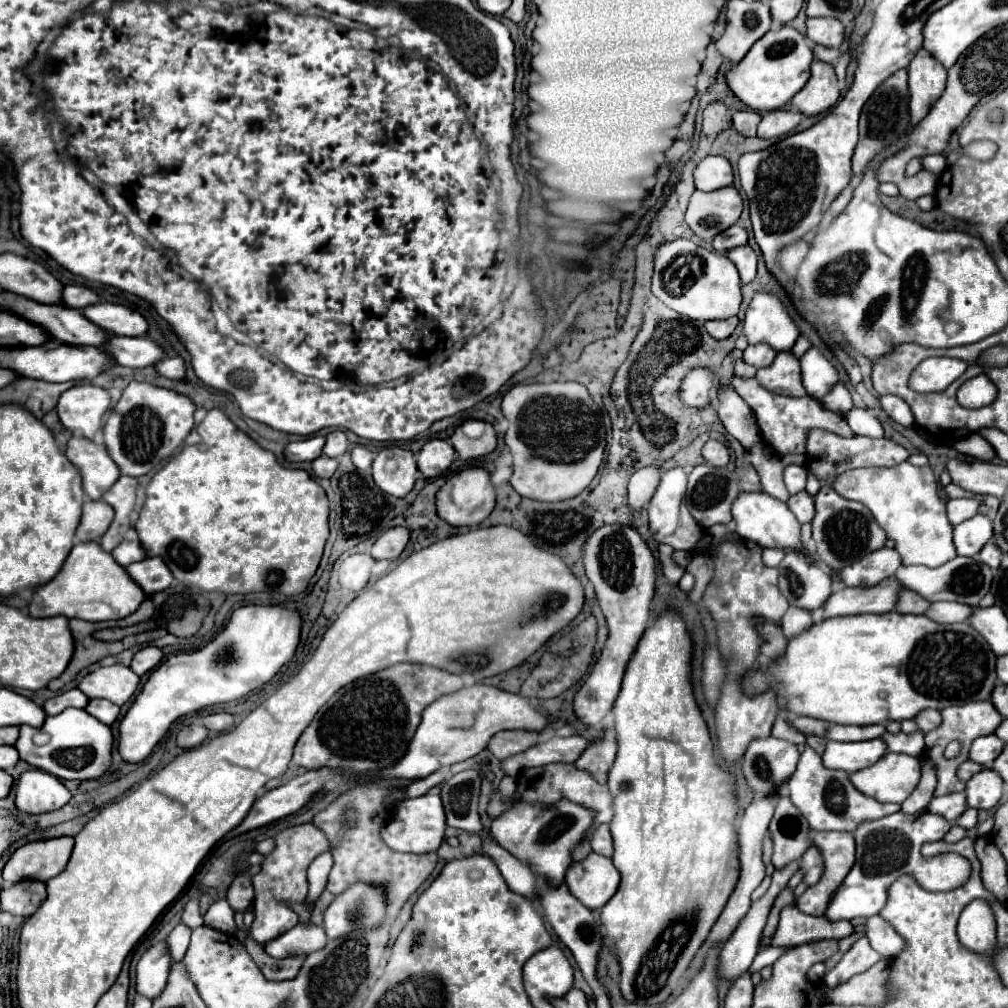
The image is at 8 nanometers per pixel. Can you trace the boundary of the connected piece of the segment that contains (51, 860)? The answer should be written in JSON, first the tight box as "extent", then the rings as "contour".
{"extent":[3,837,73,885],"contour":[[[55,837],[19,847],[3,869],[5,883],[11,885],[21,879],[49,881],[65,869],[73,845],[73,837]]]}

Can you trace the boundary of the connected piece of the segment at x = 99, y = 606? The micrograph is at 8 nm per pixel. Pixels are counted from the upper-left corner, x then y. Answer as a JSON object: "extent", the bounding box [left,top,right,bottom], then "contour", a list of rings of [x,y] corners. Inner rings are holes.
{"extent":[29,543,147,621],"contour":[[[77,543],[61,571],[51,583],[35,589],[33,601],[29,605],[29,615],[37,619],[63,615],[67,619],[83,619],[83,621],[109,621],[123,619],[137,611],[137,607],[147,599],[145,591],[137,587],[131,575],[123,565],[119,565],[111,553],[105,553],[99,543]]]}

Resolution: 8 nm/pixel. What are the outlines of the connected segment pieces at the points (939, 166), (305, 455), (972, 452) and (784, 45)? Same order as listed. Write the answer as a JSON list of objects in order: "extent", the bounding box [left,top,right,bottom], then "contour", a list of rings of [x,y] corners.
[{"extent":[923,155,947,175],"contour":[[[929,155],[923,159],[923,167],[935,175],[941,175],[943,169],[947,167],[947,159],[945,155]]]},{"extent":[285,437,325,461],"contour":[[[309,437],[303,441],[293,441],[285,447],[285,459],[287,461],[315,461],[321,457],[325,445],[325,437]]]},{"extent":[955,433,995,461],"contour":[[[971,433],[963,439],[959,439],[955,443],[955,449],[963,455],[969,455],[973,459],[979,459],[979,461],[991,461],[995,457],[995,449],[979,435],[979,433]]]},{"extent":[727,25,813,111],"contour":[[[789,25],[777,31],[767,31],[729,73],[727,83],[733,93],[755,111],[773,111],[787,105],[795,93],[799,93],[809,77],[813,63],[813,49],[807,37]]]}]

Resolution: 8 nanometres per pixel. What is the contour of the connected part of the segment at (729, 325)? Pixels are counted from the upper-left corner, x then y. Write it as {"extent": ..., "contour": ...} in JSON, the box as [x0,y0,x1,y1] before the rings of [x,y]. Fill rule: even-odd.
{"extent":[705,317,739,339],"contour":[[[729,317],[729,319],[723,319],[723,321],[707,321],[705,329],[713,339],[727,339],[735,331],[737,323],[739,323],[737,317]]]}

